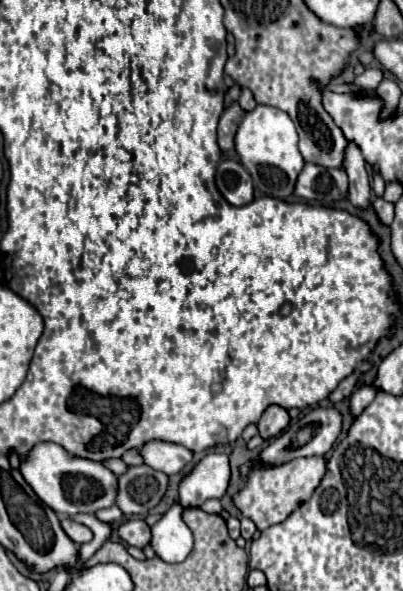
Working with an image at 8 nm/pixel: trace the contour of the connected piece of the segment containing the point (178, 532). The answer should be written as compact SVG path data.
M175 502L151 526L151 548L163 562L183 562L193 548L193 534L181 518L183 506Z

